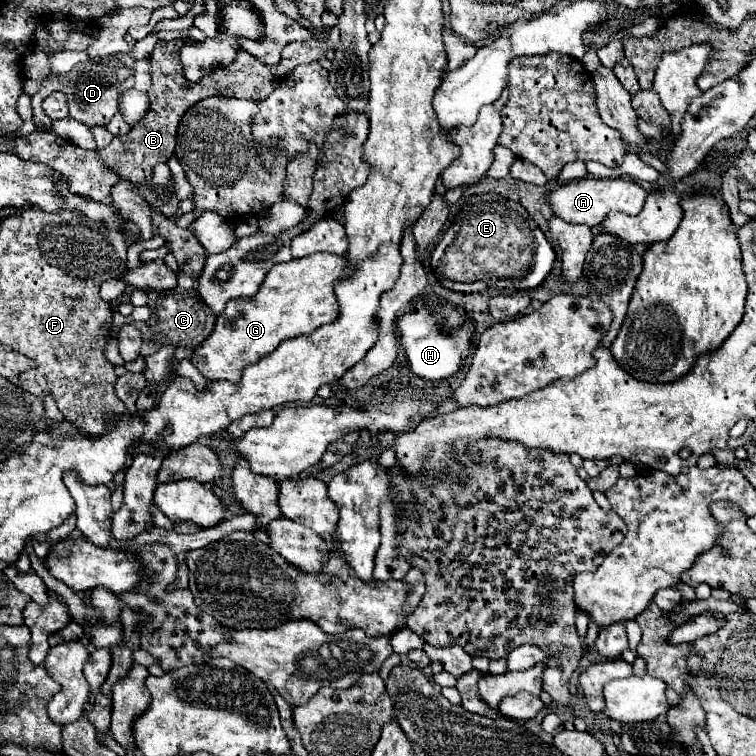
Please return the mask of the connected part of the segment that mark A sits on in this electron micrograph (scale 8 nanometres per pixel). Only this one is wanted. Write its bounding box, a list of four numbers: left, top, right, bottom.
[546,179,646,227]

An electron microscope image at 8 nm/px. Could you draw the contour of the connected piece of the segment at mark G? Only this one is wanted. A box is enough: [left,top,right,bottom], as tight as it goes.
[190,253,352,383]

